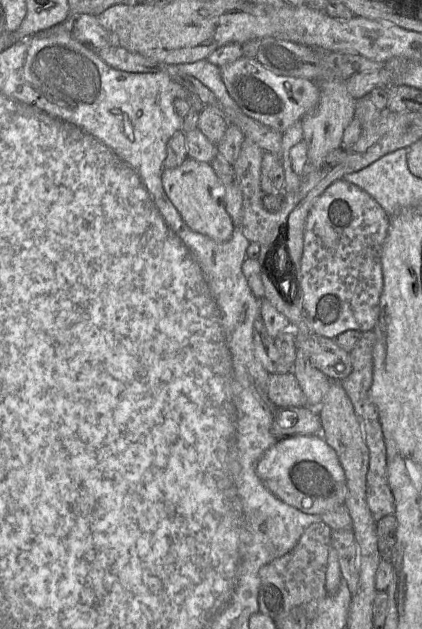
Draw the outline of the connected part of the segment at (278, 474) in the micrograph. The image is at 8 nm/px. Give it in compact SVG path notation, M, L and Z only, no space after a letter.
M298 435L277 441L258 461L256 474L284 503L312 515L322 515L344 504L347 486L338 456L321 435Z

